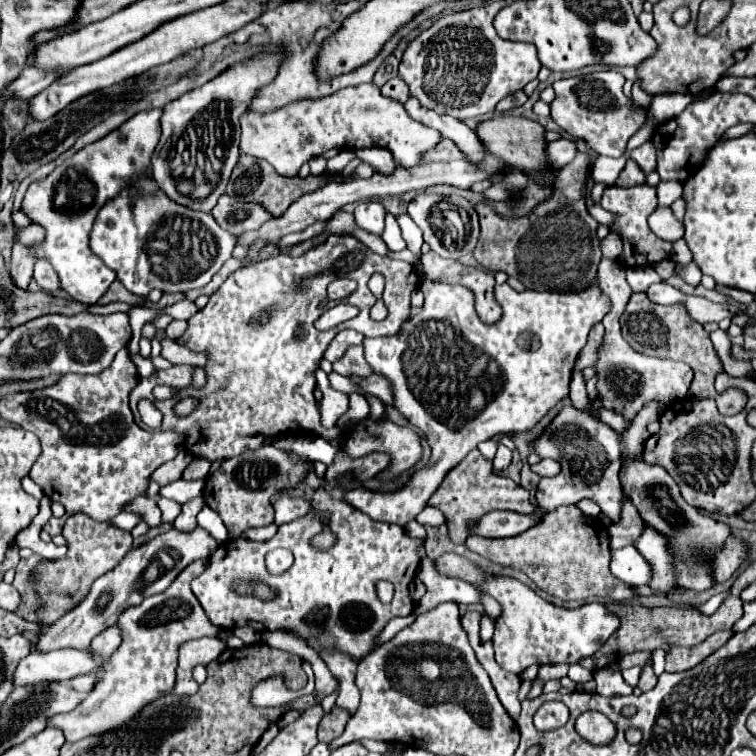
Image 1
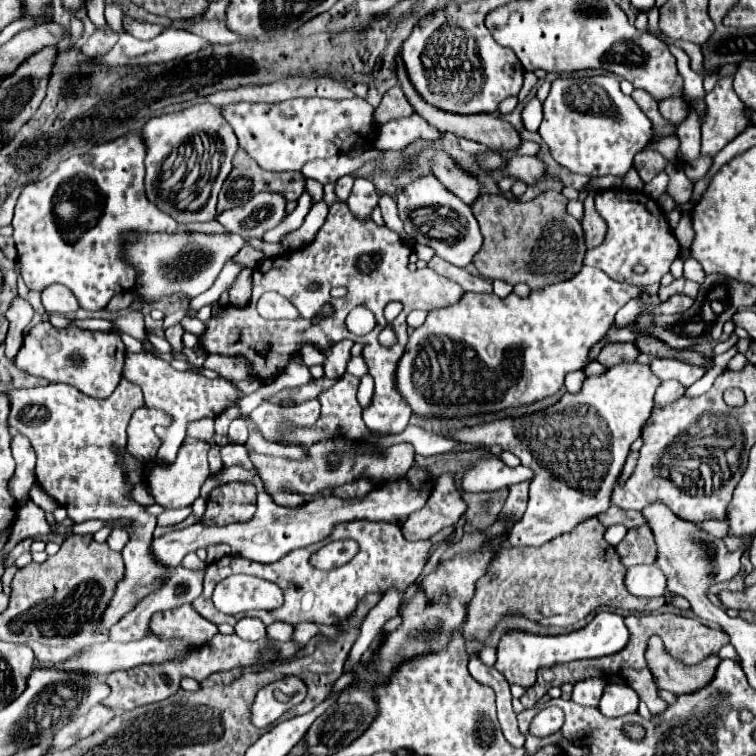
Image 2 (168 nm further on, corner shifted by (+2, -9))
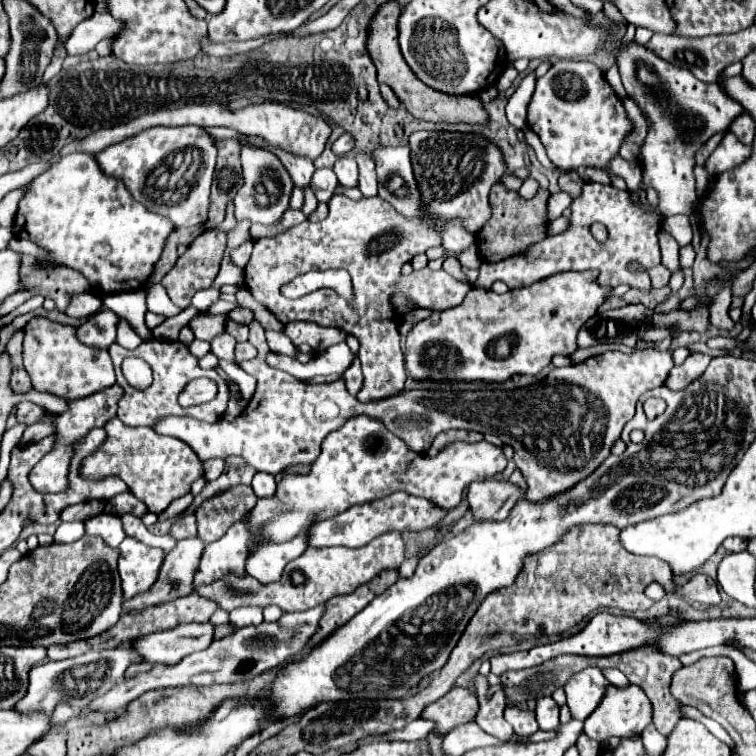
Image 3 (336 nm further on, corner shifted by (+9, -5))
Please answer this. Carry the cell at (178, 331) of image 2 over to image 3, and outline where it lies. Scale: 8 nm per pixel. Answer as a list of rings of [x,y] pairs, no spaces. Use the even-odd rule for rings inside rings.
[[[188,306],[186,310],[182,310],[178,316],[172,316],[172,318],[166,318],[160,326],[156,326],[152,330],[152,336],[154,338],[162,338],[162,340],[168,340],[168,342],[176,342],[178,340],[178,332],[194,318],[198,316],[200,310],[194,308],[194,306]]]

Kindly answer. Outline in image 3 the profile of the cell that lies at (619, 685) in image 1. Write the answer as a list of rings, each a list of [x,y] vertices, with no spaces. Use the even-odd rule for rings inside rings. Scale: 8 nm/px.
[[[610,686],[600,706],[594,710],[594,714],[590,714],[590,718],[586,718],[584,732],[596,742],[604,742],[608,738],[632,738],[634,734],[642,734],[642,730],[650,722],[652,722],[652,704],[640,686],[628,686],[626,690]]]

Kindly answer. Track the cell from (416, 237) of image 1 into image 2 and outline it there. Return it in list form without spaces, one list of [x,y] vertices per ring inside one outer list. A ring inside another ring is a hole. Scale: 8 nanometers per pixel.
[[[381,196],[379,198],[379,208],[383,212],[383,220],[389,226],[389,230],[397,230],[397,234],[401,234],[401,238],[405,238],[405,242],[409,242],[411,246],[415,246],[413,238],[409,238],[409,234],[405,234],[405,230],[401,230],[401,220],[397,218],[397,204],[389,198],[389,196]]]

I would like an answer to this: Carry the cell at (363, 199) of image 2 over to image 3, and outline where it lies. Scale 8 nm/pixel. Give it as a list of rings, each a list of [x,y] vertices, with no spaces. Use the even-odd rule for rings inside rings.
[[[352,156],[338,158],[334,164],[334,172],[336,172],[338,182],[342,186],[348,186],[348,188],[358,186],[358,166],[356,166],[356,160]]]

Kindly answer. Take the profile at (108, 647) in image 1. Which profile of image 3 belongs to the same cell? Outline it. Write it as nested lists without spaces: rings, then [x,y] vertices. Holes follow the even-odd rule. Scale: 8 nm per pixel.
[[[198,536],[180,540],[166,554],[154,586],[144,594],[134,596],[132,600],[126,600],[122,604],[124,612],[142,610],[146,606],[172,602],[176,598],[188,596],[192,592],[192,578],[194,578],[194,572],[198,570],[202,550],[204,550],[204,542]]]

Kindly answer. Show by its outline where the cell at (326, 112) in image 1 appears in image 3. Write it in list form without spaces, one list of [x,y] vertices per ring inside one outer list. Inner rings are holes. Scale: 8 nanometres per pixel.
[[[264,102],[264,104],[252,104],[248,108],[242,108],[238,112],[228,112],[224,106],[220,104],[200,104],[200,106],[184,106],[180,110],[158,110],[158,112],[150,112],[150,114],[144,114],[140,118],[134,118],[130,122],[122,122],[118,126],[112,126],[112,128],[104,128],[104,130],[96,130],[94,134],[90,134],[88,138],[84,138],[82,142],[76,142],[76,144],[70,144],[68,148],[62,150],[62,154],[68,154],[68,152],[74,152],[74,150],[82,150],[82,152],[88,152],[88,154],[94,154],[94,152],[100,152],[102,148],[108,148],[112,144],[118,144],[146,128],[152,128],[152,126],[184,126],[184,124],[196,124],[196,126],[226,126],[226,128],[234,128],[236,132],[240,134],[256,134],[256,136],[262,136],[266,138],[270,144],[276,144],[288,152],[294,152],[298,156],[304,156],[304,158],[318,158],[324,150],[324,144],[330,136],[330,124],[324,116],[310,116],[306,112],[300,112],[300,110],[292,110],[288,106],[282,106],[282,104],[276,104],[276,102]]]

